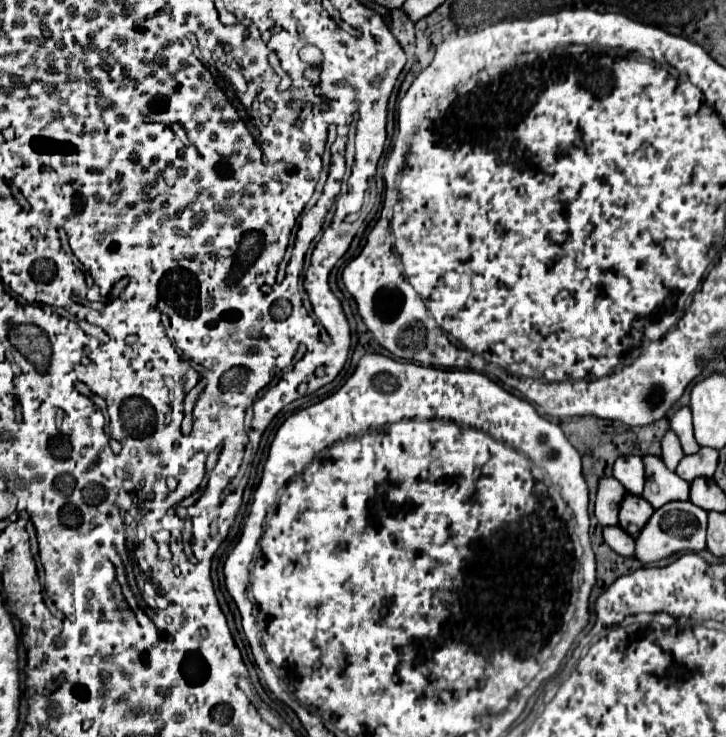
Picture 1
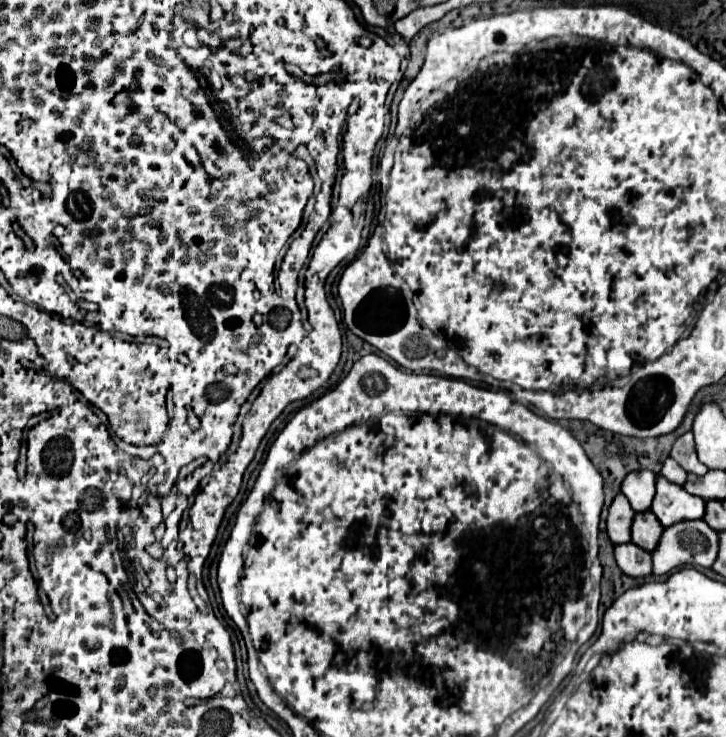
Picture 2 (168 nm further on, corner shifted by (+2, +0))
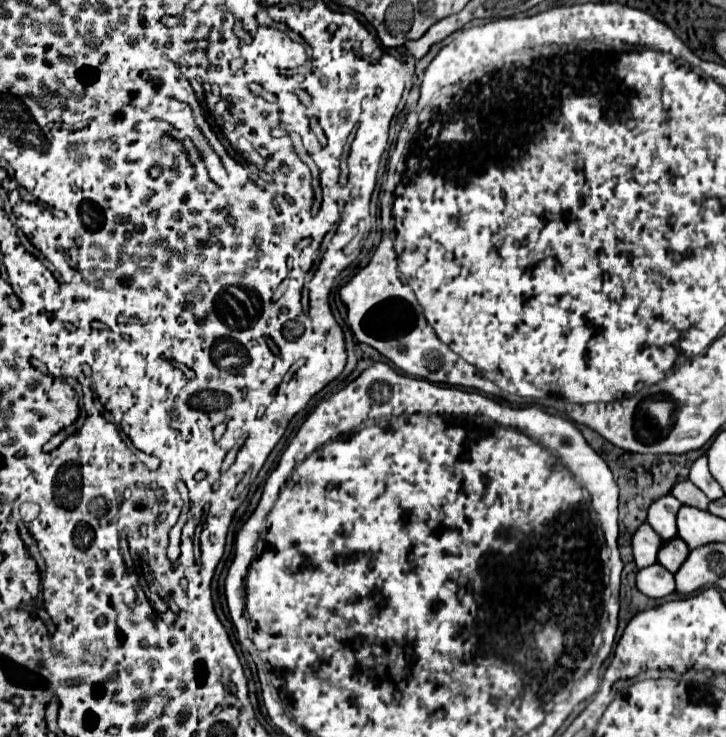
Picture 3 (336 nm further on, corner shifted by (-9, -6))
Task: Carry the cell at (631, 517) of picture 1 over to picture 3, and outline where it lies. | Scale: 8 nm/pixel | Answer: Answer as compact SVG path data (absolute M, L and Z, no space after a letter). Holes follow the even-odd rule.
M671 539L671 543L663 543L663 547L659 549L659 559L657 561L667 571L675 573L685 563L687 555L689 555L689 547L681 539Z

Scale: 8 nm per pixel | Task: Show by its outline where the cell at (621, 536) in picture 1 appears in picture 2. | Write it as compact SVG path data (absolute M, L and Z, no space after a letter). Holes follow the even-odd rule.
M622 543L622 545L614 545L614 557L618 567L630 575L630 577L646 577L652 571L652 559L650 553L640 549L634 543Z

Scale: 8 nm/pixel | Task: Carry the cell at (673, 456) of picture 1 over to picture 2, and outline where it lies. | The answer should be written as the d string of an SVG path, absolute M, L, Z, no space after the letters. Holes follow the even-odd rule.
M668 457L668 459L664 461L660 473L662 473L668 481L674 481L676 485L684 485L684 481L686 481L686 471L684 471L672 457Z

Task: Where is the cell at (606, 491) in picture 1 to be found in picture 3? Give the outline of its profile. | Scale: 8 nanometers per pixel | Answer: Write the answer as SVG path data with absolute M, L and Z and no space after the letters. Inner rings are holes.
M643 523L633 535L633 555L637 567L649 567L657 563L657 551L661 549L661 539L651 531L651 525Z

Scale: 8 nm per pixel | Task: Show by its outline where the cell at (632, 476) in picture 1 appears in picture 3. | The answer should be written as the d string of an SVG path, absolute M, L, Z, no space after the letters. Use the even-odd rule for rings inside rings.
M665 495L661 499L657 499L651 507L649 507L649 525L653 527L653 531L661 537L661 541L671 541L677 537L677 523L675 517L681 509L681 503L673 497L673 495Z

